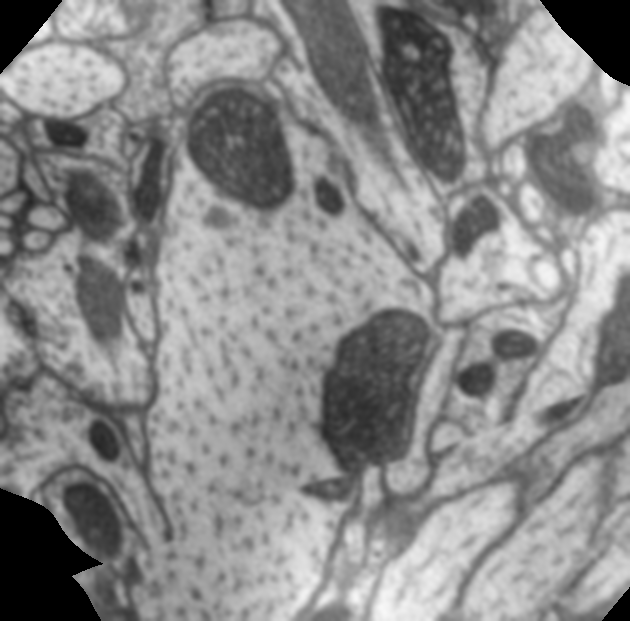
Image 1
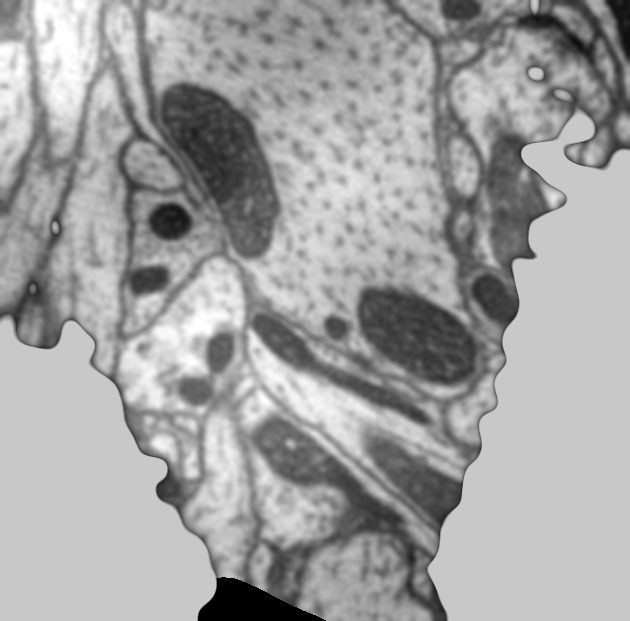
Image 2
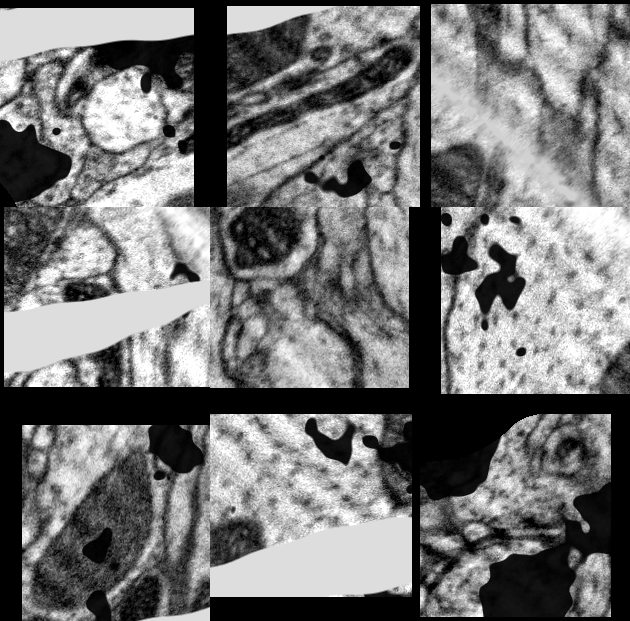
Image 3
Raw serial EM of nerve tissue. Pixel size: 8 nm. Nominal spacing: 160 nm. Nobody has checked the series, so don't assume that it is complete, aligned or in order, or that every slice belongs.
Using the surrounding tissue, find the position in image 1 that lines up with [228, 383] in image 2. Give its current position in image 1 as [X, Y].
[460, 211]

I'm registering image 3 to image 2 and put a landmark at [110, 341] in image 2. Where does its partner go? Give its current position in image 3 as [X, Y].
[327, 211]

